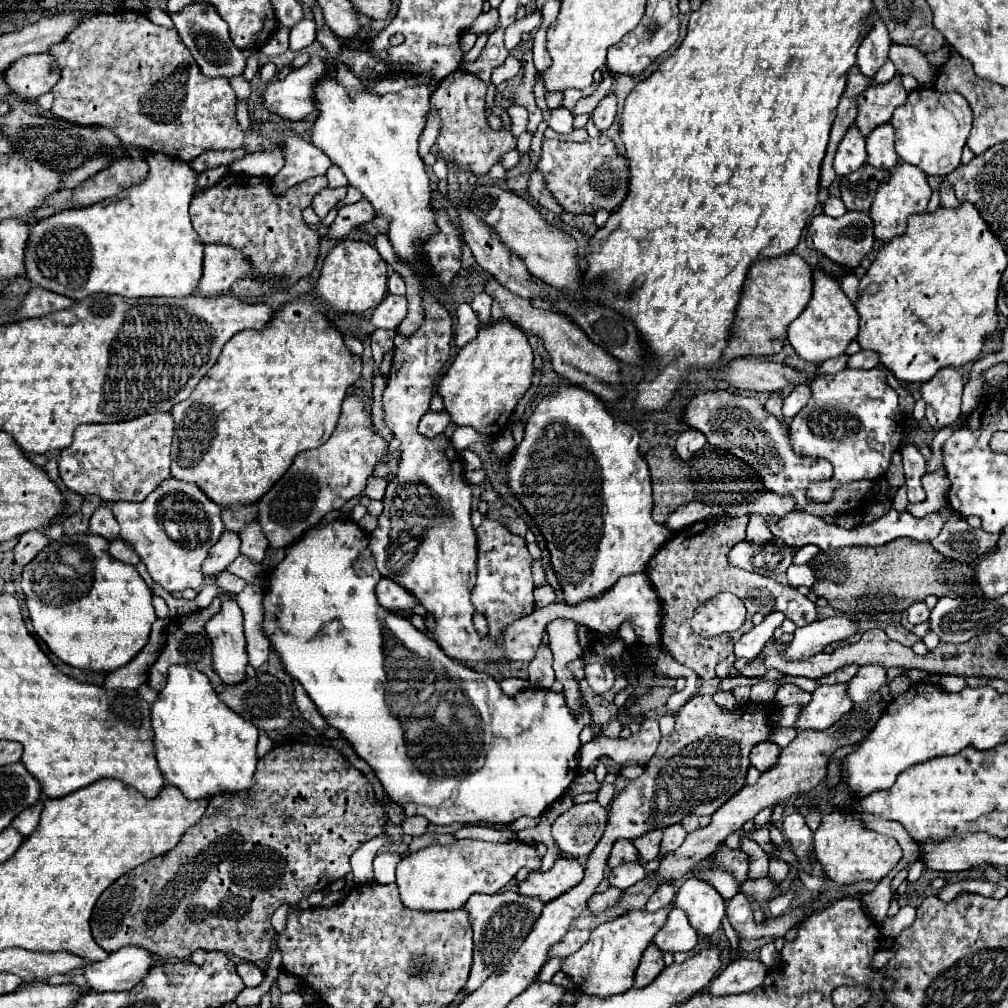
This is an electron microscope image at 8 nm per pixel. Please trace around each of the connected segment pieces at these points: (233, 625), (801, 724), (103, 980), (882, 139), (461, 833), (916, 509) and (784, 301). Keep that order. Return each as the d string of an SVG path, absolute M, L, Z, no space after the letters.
M224 600L218 614L206 624L206 634L212 640L214 670L224 684L238 684L244 680L246 640L242 632L242 612L234 600Z
M846 684L818 686L812 692L810 704L800 710L794 730L826 730L836 720L840 720L840 716L846 714L850 708L852 702L846 700Z
M124 946L102 962L84 968L86 984L92 992L122 992L134 988L148 972L152 954L138 946Z
M892 124L878 126L868 138L868 164L878 170L890 170L898 162L898 154L894 150L894 128Z
M468 825L458 829L452 834L457 840L470 838L506 843L517 839L515 832L510 830L499 830L484 825Z
M940 466L936 472L928 472L922 476L922 486L926 490L926 502L920 502L920 504L910 504L906 510L916 516L916 518L922 518L926 516L928 512L934 512L938 508L944 508L948 504L947 492L950 487L950 480L946 476L946 470L944 466Z
M786 254L774 260L756 262L748 272L744 294L736 310L738 316L734 322L734 340L730 340L730 344L726 346L718 368L726 368L726 364L730 364L734 356L766 358L778 354L788 342L790 322L796 320L802 314L802 308L806 308L806 304L810 302L812 288L814 270L798 254Z

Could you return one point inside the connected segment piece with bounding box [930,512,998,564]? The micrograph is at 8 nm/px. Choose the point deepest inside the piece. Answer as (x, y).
(958, 541)

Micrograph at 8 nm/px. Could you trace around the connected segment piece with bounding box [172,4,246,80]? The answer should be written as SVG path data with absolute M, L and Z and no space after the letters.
M192 4L190 8L184 8L182 12L172 16L174 26L182 38L182 42L186 44L186 48L190 48L196 64L202 68L204 76L222 76L226 80L234 78L234 76L242 76L244 68L246 68L246 56L234 48L226 22L218 16L216 8L210 4Z

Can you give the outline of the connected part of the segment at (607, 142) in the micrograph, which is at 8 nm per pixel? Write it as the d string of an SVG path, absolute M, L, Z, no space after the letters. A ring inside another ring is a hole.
M606 136L600 138L588 138L586 142L564 142L564 140L544 140L542 142L542 154L536 166L542 176L546 190L552 192L556 202L572 214L582 212L596 212L598 208L606 208L608 212L616 210L620 202L626 196L628 188L628 162L626 158L618 156L614 150L614 142ZM610 168L612 172L612 188L606 194L604 190L604 174L602 170Z

